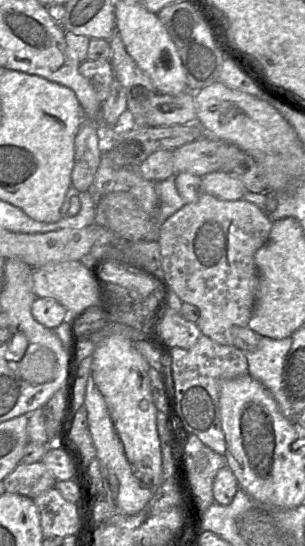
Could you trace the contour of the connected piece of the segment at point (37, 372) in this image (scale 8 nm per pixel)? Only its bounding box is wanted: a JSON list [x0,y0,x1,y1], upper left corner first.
[17,344,57,384]

